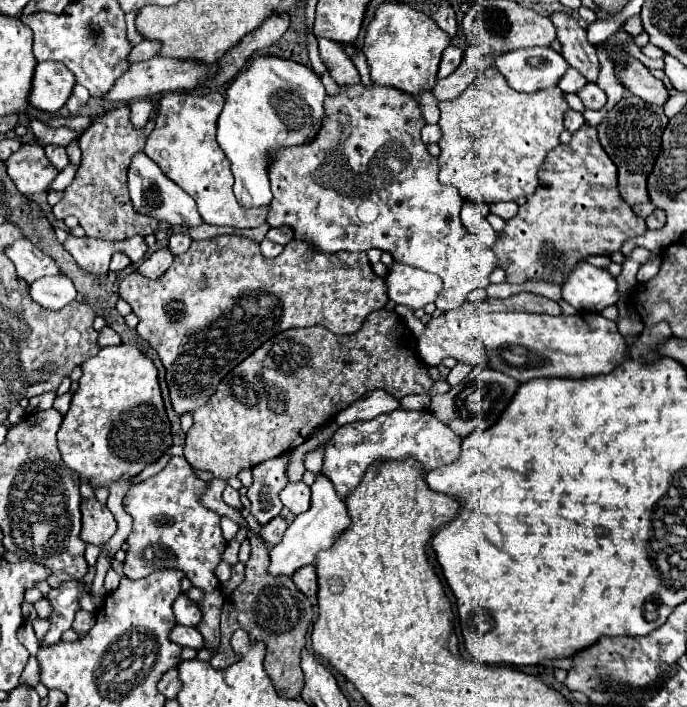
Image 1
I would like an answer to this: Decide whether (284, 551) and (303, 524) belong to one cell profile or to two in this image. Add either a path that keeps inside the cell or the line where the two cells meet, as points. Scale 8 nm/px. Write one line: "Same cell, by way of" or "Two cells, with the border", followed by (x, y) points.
Same cell, by way of (291, 537)

